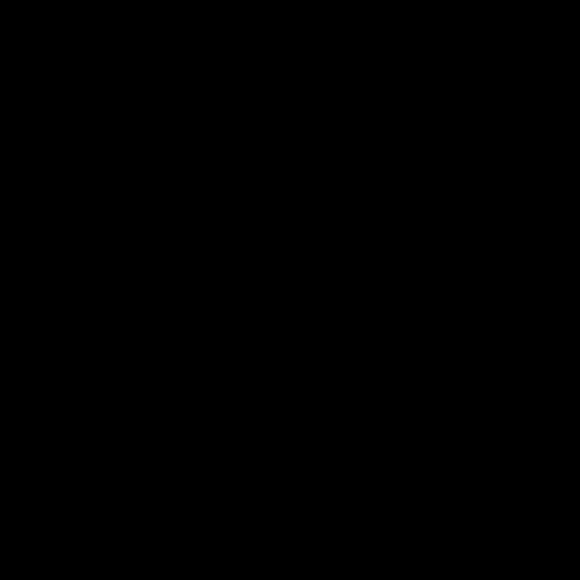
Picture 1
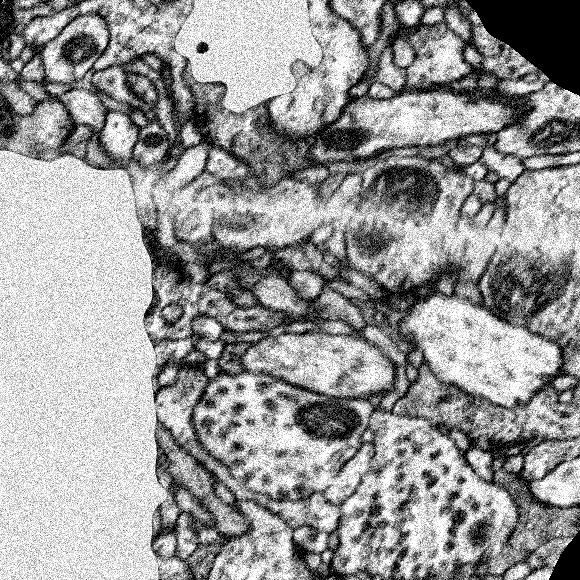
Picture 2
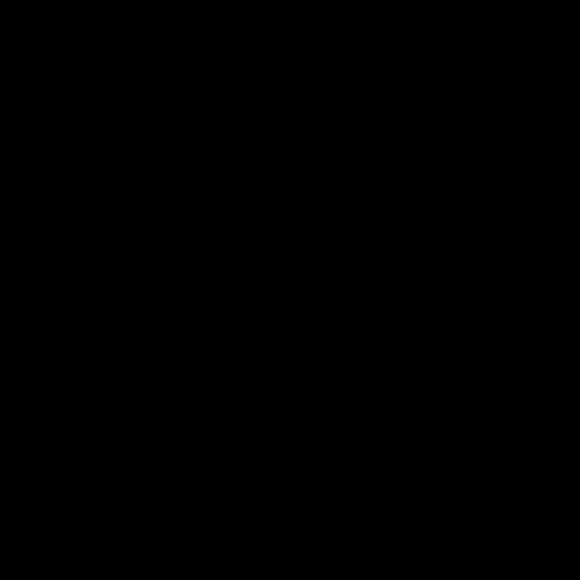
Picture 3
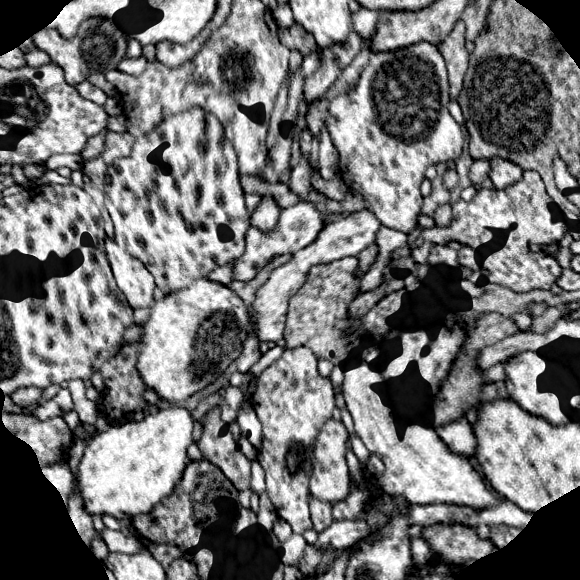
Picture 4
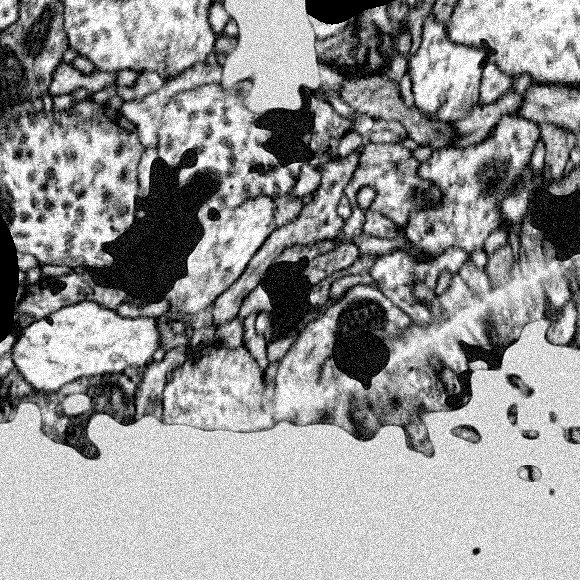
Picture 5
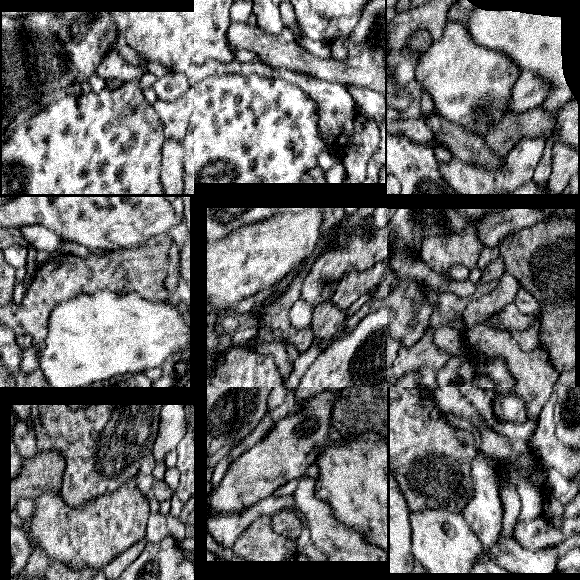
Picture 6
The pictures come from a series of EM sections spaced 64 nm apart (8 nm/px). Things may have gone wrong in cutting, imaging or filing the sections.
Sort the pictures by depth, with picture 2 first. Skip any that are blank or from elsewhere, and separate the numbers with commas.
2, 6, 5, 4

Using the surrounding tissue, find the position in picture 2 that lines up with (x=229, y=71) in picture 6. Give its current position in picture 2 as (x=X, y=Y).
(x=256, y=494)

